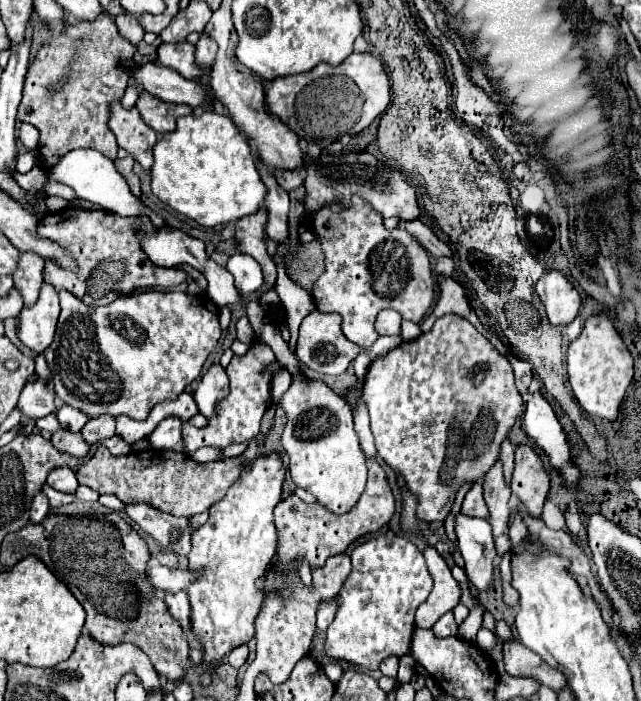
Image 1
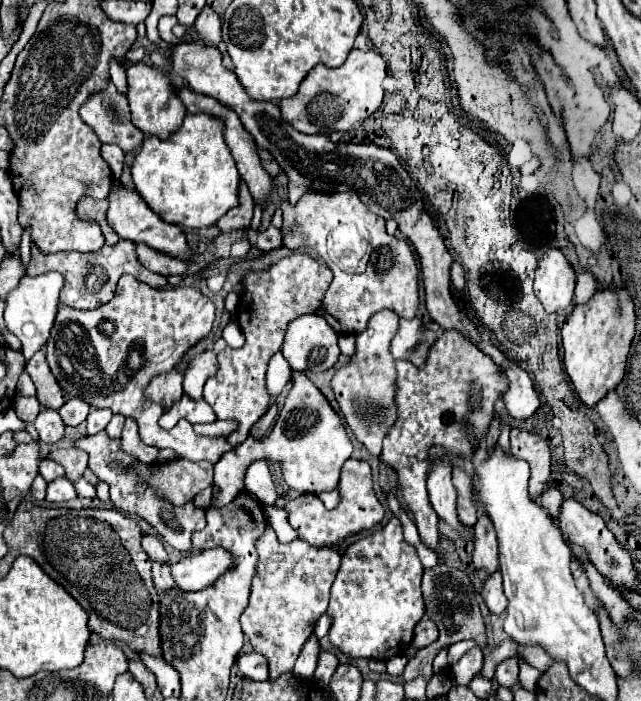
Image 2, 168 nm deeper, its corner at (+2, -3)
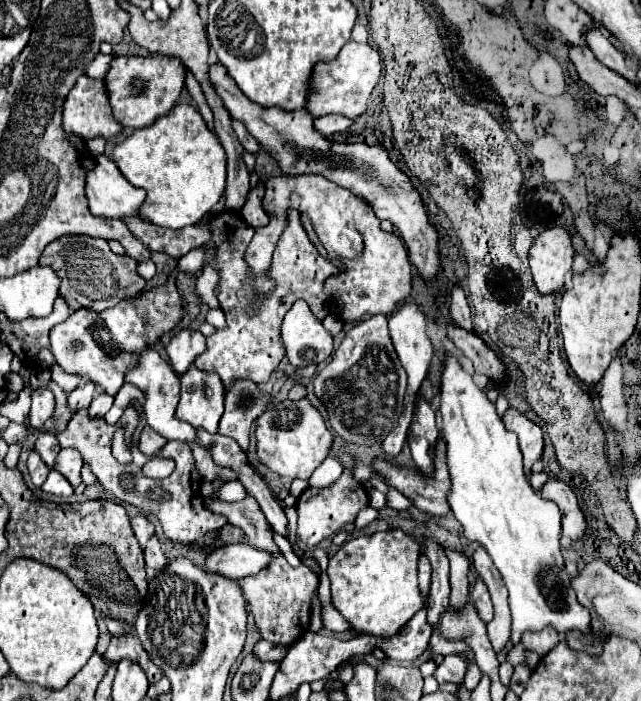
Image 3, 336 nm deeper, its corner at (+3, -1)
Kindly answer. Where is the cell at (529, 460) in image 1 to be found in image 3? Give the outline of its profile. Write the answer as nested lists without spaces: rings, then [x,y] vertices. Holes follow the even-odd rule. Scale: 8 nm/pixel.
[[[509,408],[507,414],[503,416],[503,424],[507,430],[515,432],[519,436],[519,448],[523,452],[523,466],[525,466],[525,476],[531,476],[531,466],[541,460],[543,456],[543,432],[541,428],[519,414],[515,408]]]

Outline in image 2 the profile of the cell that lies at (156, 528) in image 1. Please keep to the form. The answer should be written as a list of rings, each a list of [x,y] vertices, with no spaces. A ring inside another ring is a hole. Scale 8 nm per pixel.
[[[98,432],[94,436],[76,438],[74,448],[80,448],[80,450],[88,452],[88,456],[90,456],[90,460],[88,460],[90,472],[110,486],[110,500],[114,502],[114,506],[118,510],[132,512],[132,514],[144,518],[176,550],[182,550],[182,552],[190,550],[192,534],[200,532],[206,526],[206,516],[204,516],[206,510],[204,508],[198,508],[194,502],[188,502],[184,506],[174,506],[166,498],[156,496],[152,486],[148,486],[136,472],[130,470],[136,458],[132,458],[126,452],[122,452],[120,438],[112,440],[112,438],[108,438],[106,432]]]

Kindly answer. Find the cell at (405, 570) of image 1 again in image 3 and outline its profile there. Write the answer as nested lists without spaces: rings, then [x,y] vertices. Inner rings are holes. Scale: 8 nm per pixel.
[[[401,528],[359,536],[343,544],[339,552],[329,558],[327,574],[331,580],[333,604],[341,612],[341,616],[351,624],[351,632],[377,638],[391,638],[413,618],[415,612],[423,608],[423,598],[417,584],[417,560],[419,560],[419,546],[415,538],[411,538],[411,534],[403,532]]]

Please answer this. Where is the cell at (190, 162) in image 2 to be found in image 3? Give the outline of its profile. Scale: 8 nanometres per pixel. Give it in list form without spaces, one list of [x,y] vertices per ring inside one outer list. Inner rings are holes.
[[[177,104],[173,114],[159,118],[153,126],[139,128],[113,150],[121,174],[147,192],[141,216],[151,224],[179,230],[199,222],[225,192],[227,156],[219,138],[209,130],[197,108]]]

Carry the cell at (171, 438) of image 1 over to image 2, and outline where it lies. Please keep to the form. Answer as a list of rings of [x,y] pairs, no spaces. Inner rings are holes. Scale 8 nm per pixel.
[[[122,276],[118,282],[118,288],[116,288],[116,296],[108,304],[104,304],[96,310],[76,310],[76,308],[72,310],[68,306],[62,306],[58,310],[50,340],[46,344],[46,358],[48,358],[48,366],[50,366],[52,374],[56,376],[56,380],[60,382],[60,386],[66,392],[70,392],[72,396],[84,398],[88,404],[92,404],[96,408],[108,408],[114,414],[136,418],[138,426],[140,426],[140,438],[144,444],[154,446],[154,448],[172,448],[182,458],[208,460],[208,462],[216,464],[226,452],[234,450],[234,446],[230,446],[228,440],[200,436],[194,432],[194,428],[188,420],[180,420],[172,430],[160,428],[158,426],[158,418],[162,416],[160,408],[156,408],[156,404],[148,404],[142,396],[144,384],[148,384],[148,380],[152,380],[152,376],[156,372],[164,372],[168,368],[178,366],[182,354],[190,346],[194,346],[200,338],[210,334],[212,322],[214,322],[214,304],[198,288],[176,286],[176,288],[154,290],[154,288],[134,280],[132,276]],[[132,350],[136,350],[140,354],[140,364],[136,368],[130,368],[130,364],[128,364],[128,356]]]

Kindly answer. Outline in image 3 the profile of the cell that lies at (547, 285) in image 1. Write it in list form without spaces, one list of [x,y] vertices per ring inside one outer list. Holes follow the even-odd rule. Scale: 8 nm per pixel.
[[[547,228],[535,238],[529,250],[529,264],[541,294],[555,294],[563,288],[565,276],[573,266],[573,254],[571,238],[563,228]]]

